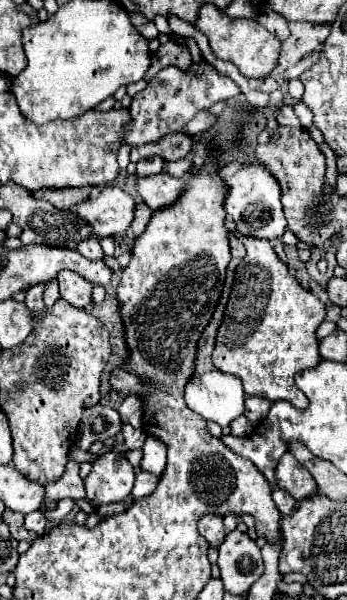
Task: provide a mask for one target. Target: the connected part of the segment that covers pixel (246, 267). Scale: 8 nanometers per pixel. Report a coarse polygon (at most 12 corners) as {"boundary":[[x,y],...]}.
{"boundary":[[267,239],[247,255],[213,365],[245,395],[309,401],[295,373],[319,363],[325,303]]}

